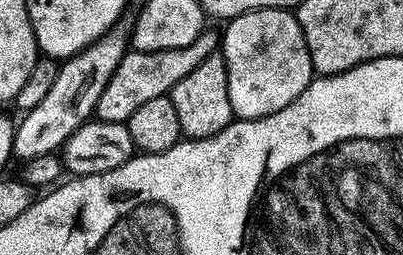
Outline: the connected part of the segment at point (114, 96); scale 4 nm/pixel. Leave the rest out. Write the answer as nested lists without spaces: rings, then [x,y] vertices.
[[[204,30],[200,36],[193,38],[189,46],[181,46],[177,50],[161,50],[160,52],[136,52],[129,50],[121,58],[117,70],[113,70],[113,78],[101,90],[101,98],[97,98],[97,106],[94,115],[104,122],[117,122],[118,124],[126,122],[145,102],[152,98],[161,98],[170,94],[173,86],[185,78],[185,74],[193,74],[205,58],[216,55],[217,49],[221,44],[221,36],[218,31]]]

